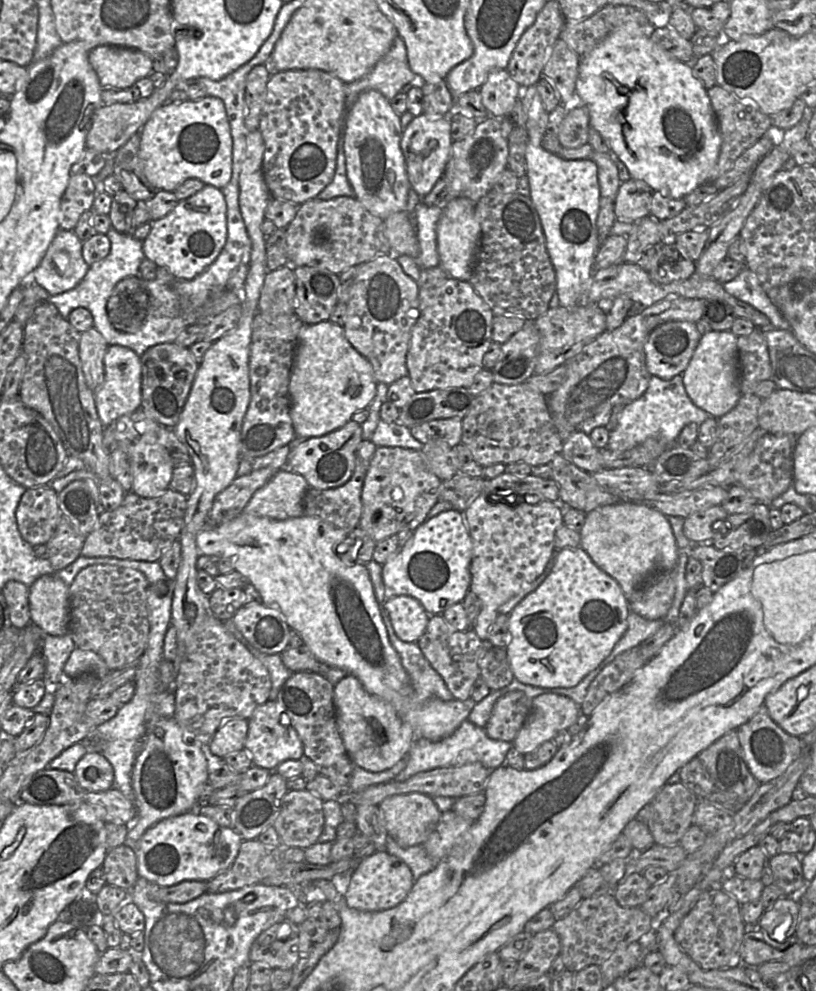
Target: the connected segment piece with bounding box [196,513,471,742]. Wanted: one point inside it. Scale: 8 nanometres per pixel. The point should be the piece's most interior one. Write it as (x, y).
(330, 601)

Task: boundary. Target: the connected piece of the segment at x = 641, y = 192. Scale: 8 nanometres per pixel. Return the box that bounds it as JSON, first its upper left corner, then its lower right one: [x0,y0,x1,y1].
[614,178,653,223]

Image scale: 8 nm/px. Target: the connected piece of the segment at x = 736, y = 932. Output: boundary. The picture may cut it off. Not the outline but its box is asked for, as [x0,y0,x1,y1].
[674,886,745,970]

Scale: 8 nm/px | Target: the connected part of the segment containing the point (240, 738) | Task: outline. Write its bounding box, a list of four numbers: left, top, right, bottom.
[208,717,248,758]

